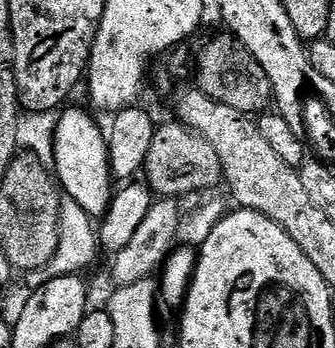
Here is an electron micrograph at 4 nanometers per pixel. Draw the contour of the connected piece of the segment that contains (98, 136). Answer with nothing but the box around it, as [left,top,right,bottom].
[51,109,115,215]

